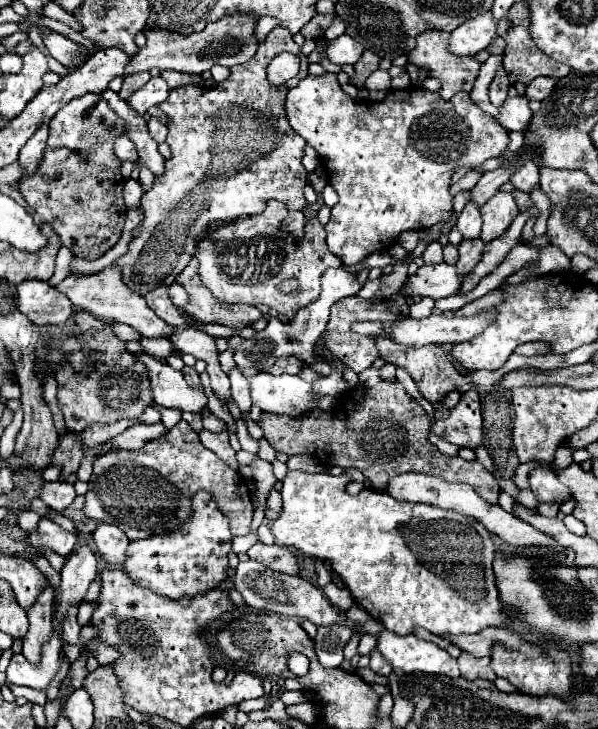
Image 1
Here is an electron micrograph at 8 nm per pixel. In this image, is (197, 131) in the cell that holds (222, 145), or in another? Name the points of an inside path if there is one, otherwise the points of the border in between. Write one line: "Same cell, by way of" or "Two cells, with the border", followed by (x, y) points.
Same cell, by way of (209, 140)

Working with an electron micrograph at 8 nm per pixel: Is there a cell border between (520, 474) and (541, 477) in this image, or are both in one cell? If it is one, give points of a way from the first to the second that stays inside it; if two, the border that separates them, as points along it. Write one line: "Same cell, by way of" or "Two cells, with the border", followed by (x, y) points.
Two cells, with the border (529, 488), (530, 472), (533, 471), (535, 467), (541, 465)

